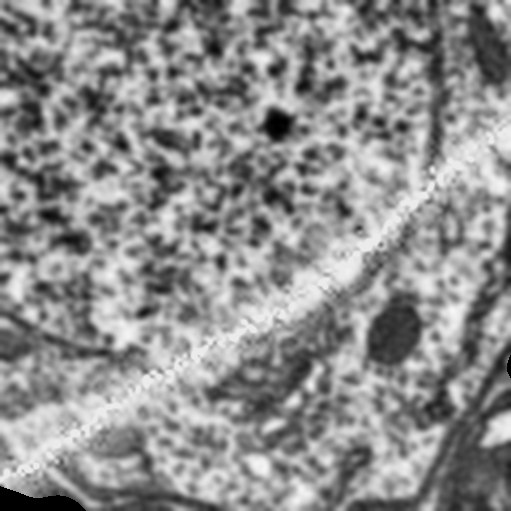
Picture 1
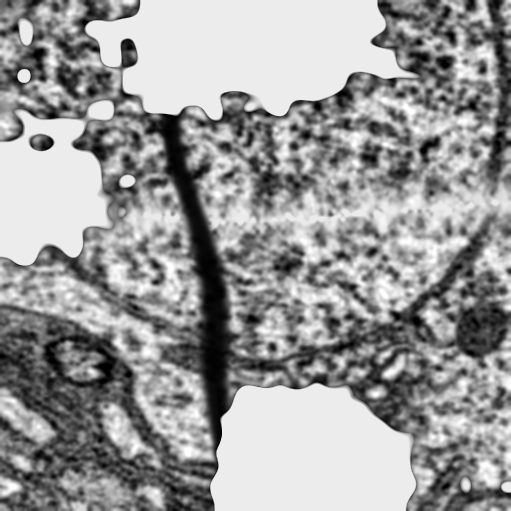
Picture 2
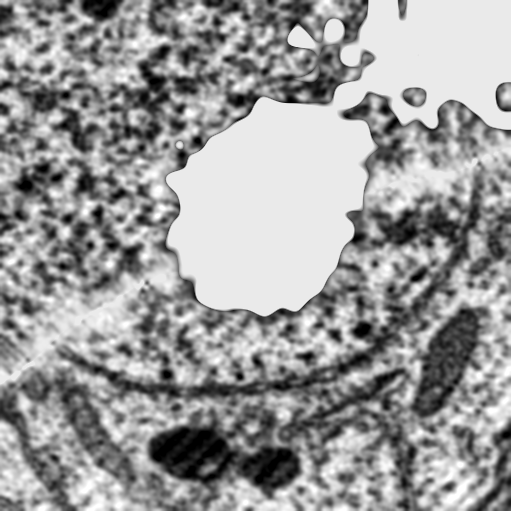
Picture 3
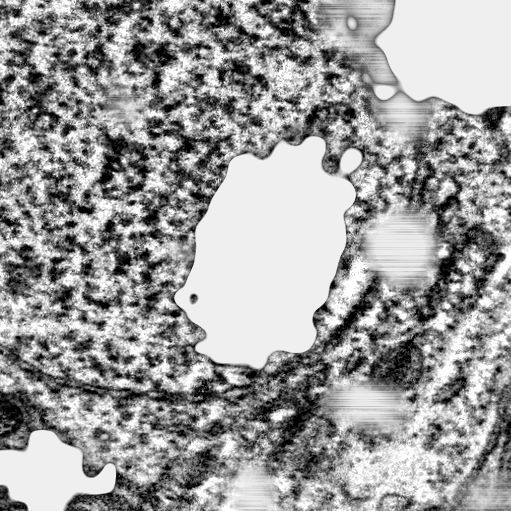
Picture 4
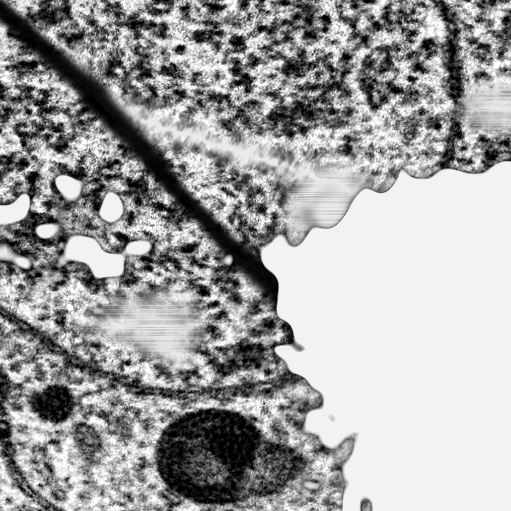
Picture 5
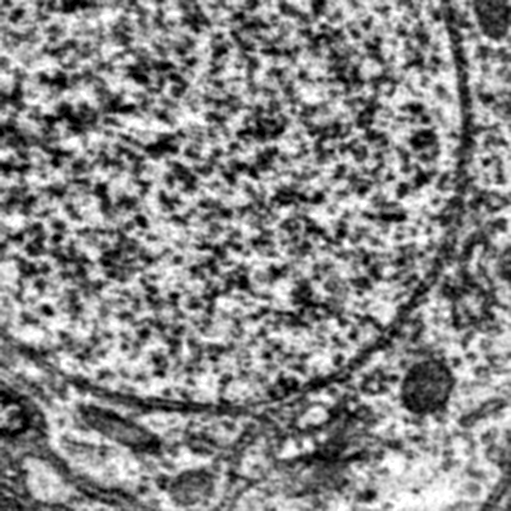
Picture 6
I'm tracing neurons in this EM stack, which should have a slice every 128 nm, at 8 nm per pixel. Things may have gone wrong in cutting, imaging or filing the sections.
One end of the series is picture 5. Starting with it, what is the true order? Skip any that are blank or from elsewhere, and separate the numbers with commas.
5, 3, 1, 2, 6, 4

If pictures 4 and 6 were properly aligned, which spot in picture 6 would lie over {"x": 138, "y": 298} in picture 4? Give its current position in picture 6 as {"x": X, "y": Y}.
{"x": 170, "y": 303}

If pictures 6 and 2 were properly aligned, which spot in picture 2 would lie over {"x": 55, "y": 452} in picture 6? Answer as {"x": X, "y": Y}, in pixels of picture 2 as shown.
{"x": 151, "y": 400}

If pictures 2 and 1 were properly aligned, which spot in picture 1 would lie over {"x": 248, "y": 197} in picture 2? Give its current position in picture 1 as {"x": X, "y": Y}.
{"x": 186, "y": 189}

